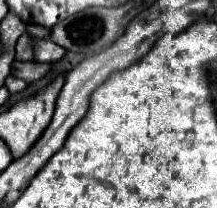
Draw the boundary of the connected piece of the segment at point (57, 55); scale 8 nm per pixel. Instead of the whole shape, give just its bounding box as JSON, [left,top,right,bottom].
[35,40,65,64]

